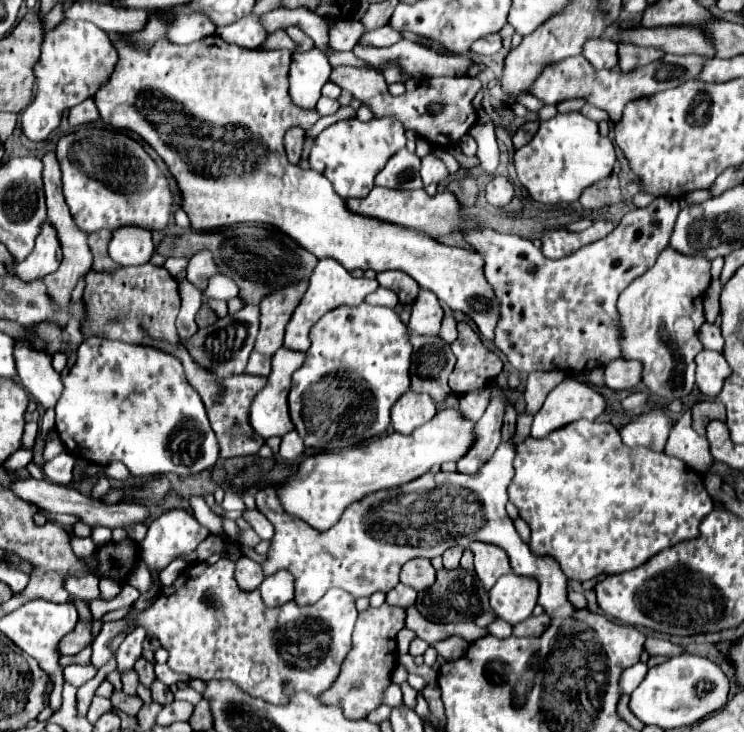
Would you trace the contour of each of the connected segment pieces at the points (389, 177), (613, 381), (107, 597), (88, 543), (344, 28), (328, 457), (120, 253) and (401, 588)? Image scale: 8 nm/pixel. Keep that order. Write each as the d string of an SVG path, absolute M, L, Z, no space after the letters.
M407 149L395 153L385 169L375 177L375 185L393 187L393 189L421 189L423 181L419 175L421 159Z
M615 359L605 367L605 383L615 391L637 387L643 379L641 375L643 363L637 363L633 359Z
M103 579L103 585L99 587L99 599L101 601L111 601L117 593L121 591L121 583L111 583L109 579Z
M73 535L73 551L75 555L81 555L81 559L93 559L93 551L95 551L95 543L91 537L75 537Z
M341 19L329 31L329 45L337 51L349 51L363 33L367 29L359 19Z
M445 409L429 423L417 427L411 435L391 433L377 437L359 449L347 449L345 453L309 455L297 465L297 471L287 477L289 483L273 483L273 487L277 487L277 497L287 513L325 531L341 519L349 505L363 497L409 483L445 461L457 461L465 451L469 451L473 439L473 423L461 417L457 409Z
M121 227L121 231L113 231L109 255L117 265L143 265L153 253L155 245L149 231L141 231L141 227Z
M399 583L397 587L393 587L393 589L387 593L387 603L399 605L399 607L403 607L403 609L415 605L415 599L417 599L417 591L413 591L411 587L405 587L403 583Z

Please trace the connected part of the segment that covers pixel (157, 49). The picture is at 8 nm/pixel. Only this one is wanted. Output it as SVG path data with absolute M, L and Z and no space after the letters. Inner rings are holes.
M211 37L211 43L209 39L205 41L195 41L191 45L175 45L167 39L161 39L157 41L149 51L137 51L137 49L131 49L129 45L125 45L123 41L115 41L113 43L117 53L119 53L119 63L115 65L111 77L107 83L103 83L99 87L99 91L95 93L95 105L101 113L101 119L103 121L109 121L113 127L117 129L131 129L135 133L139 133L159 155L161 159L169 165L169 171L173 173L173 177L177 179L179 183L179 189L181 189L181 195L183 195L183 209L187 211L187 215L191 217L191 227L197 229L197 231L211 231L211 229L217 229L217 227L233 227L233 225L241 225L241 223L271 223L271 225L277 225L279 231L283 231L285 235L289 235L291 239L295 239L299 245L303 245L307 251L313 251L319 259L335 259L339 261L347 271L353 271L353 269L373 269L373 271L387 271L387 269L399 269L399 271L405 271L407 275L411 275L423 289L429 289L433 293L437 293L437 297L447 303L453 311L461 311L465 315L469 315L483 337L487 339L493 339L493 327L497 323L497 315L499 315L499 303L497 303L497 297L493 293L493 289L489 287L489 283L485 281L485 275L483 275L483 259L477 251L473 249L461 249L461 247L451 247L451 245L445 245L445 243L439 243L435 237L423 233L423 231L415 231L415 229L407 229L407 227L397 227L393 223L385 223L381 219L375 219L375 217L367 217L367 215L359 215L359 213L353 213L345 199L341 199L333 185L325 179L325 175L317 173L317 171L303 171L301 167L297 165L291 165L287 161L287 155L285 155L285 149L283 149L283 135L289 127L299 127L301 129L309 129L317 119L319 115L317 113L307 113L307 111L301 111L297 105L293 105L287 89L289 89L289 67L291 67L291 51L287 49L279 49L279 51L263 51L263 49L247 49L247 47L237 47L237 45L231 45L231 43L225 43L221 37ZM227 177L233 177L233 183L219 183L219 179L227 179Z

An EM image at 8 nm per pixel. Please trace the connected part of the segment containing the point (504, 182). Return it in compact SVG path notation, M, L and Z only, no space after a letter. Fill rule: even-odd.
M495 177L487 189L485 189L485 197L491 205L495 207L505 207L511 203L513 199L513 185L509 183L509 179L505 177Z

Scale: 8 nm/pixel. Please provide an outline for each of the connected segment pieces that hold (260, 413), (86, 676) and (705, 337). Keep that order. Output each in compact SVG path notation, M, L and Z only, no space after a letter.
M279 347L271 359L271 375L267 377L267 385L265 389L257 395L257 399L253 399L253 407L251 407L251 421L253 421L253 429L257 435L261 435L263 439L269 439L273 435L285 435L293 429L291 417L289 417L289 405L287 405L287 395L291 389L291 377L293 373L303 365L305 361L305 353L303 351L293 351L289 347Z
M67 665L65 667L65 681L75 685L75 687L81 687L85 681L89 681L93 675L95 675L95 667L93 665Z
M703 323L699 329L699 341L703 343L705 349L723 351L723 335L721 335L721 329L717 325Z

